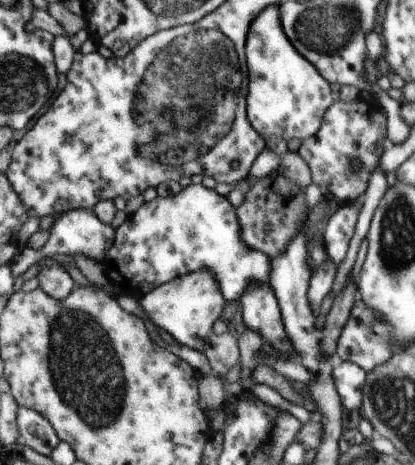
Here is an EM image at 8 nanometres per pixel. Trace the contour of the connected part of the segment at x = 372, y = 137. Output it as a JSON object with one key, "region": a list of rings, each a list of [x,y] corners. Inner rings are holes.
{"region":[[[361,95],[356,96],[356,100],[337,98],[326,110],[317,135],[304,140],[298,149],[300,158],[310,168],[312,184],[318,184],[324,194],[329,192],[337,203],[354,201],[365,194],[370,178],[389,145],[386,124],[386,112],[374,100],[366,100]],[[352,160],[356,160],[360,168],[352,170]]]}

